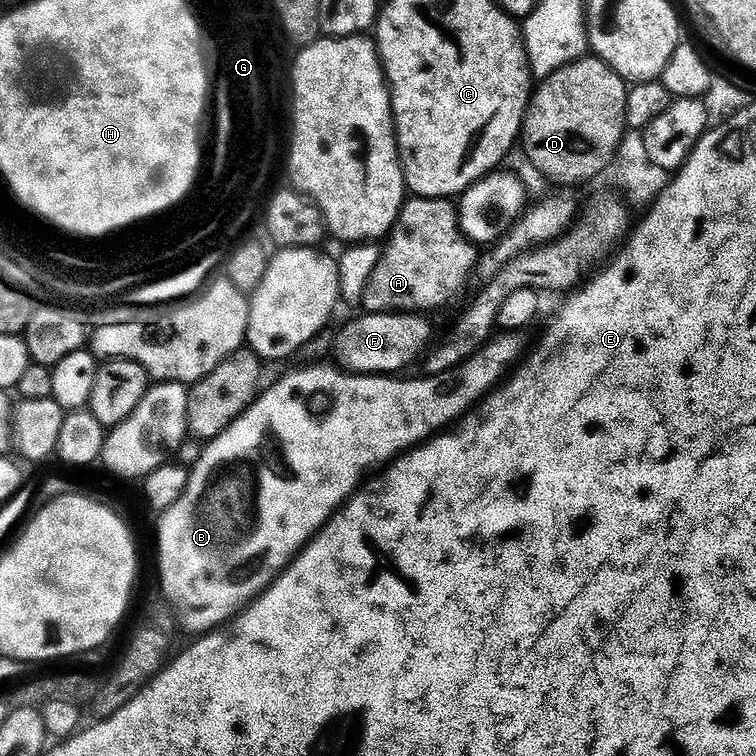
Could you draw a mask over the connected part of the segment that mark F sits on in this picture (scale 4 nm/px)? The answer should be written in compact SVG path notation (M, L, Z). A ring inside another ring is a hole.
M390 311L387 314L361 314L352 320L336 336L336 356L339 367L353 374L379 376L400 374L403 368L419 361L429 347L428 339L432 328L420 314L401 314Z

